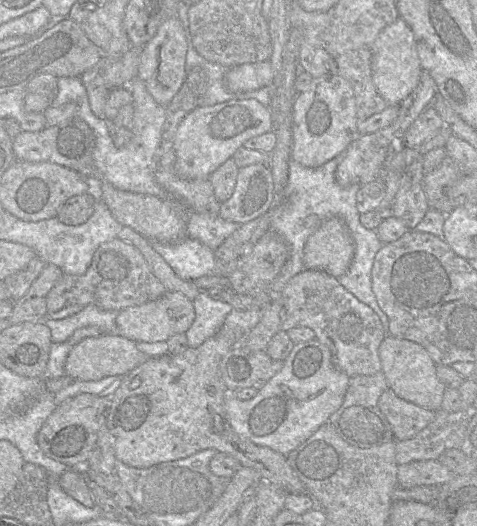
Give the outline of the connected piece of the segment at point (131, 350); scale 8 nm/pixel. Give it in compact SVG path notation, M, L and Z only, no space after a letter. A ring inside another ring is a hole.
M102 334L83 339L67 356L65 374L75 381L97 381L107 376L125 376L138 365L150 359L141 352L136 342L119 334Z

